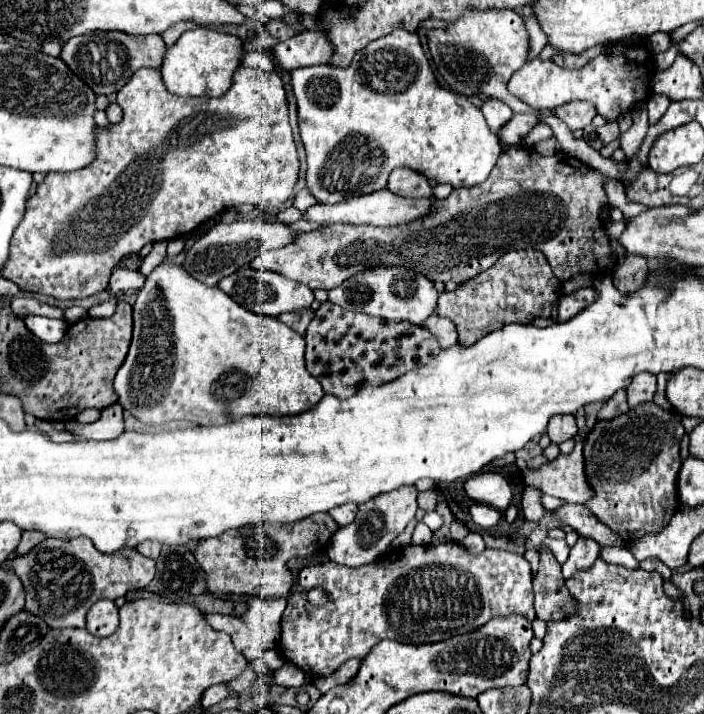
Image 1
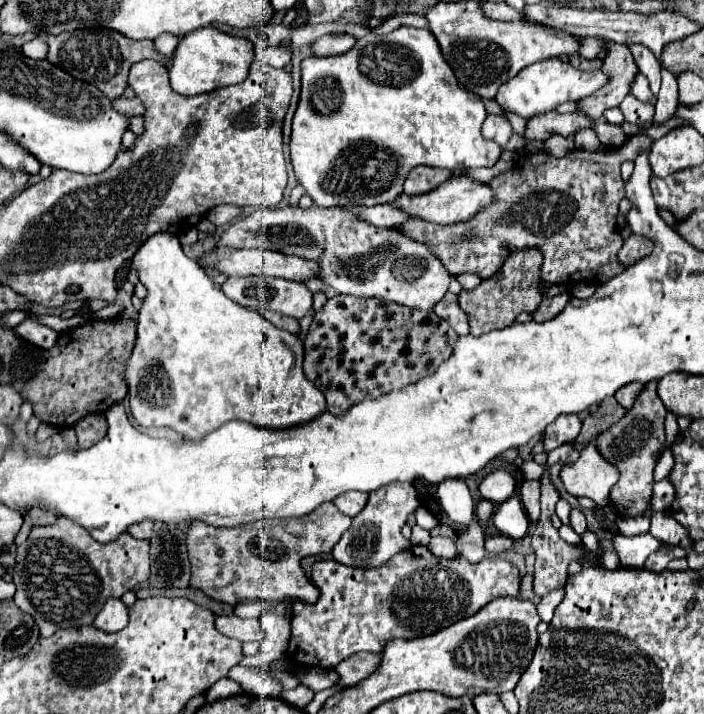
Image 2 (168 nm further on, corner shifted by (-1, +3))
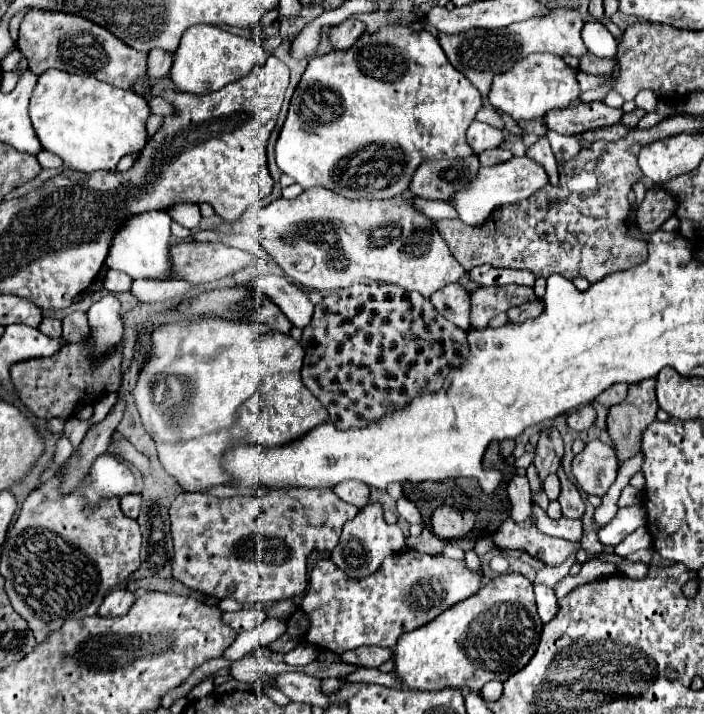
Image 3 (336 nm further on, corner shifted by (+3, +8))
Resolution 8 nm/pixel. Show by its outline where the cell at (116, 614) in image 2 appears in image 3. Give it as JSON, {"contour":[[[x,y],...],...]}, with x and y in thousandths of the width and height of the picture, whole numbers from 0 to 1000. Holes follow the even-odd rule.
{"contour":[[[163,825],[163,828],[158,828],[158,831],[146,839],[146,845],[143,845],[143,850],[141,850],[138,859],[141,859],[143,864],[172,864],[172,861],[178,861],[178,859],[186,853],[189,842],[192,842],[192,836],[189,836],[186,828]]]}

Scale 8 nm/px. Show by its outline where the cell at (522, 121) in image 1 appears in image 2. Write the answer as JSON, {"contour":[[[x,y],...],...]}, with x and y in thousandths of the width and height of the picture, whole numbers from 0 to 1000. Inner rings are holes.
{"contour":[[[777,157],[768,162],[760,162],[749,171],[746,196],[777,196],[783,188],[800,188],[803,193],[817,190],[822,182],[839,179],[839,165],[825,157],[814,160],[794,160],[794,157]]]}

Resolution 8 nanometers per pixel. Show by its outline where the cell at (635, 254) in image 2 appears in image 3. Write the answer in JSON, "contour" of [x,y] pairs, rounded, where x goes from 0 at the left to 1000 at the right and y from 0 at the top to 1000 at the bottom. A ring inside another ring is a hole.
{"contour":[[[919,265],[913,284],[905,293],[905,318],[913,326],[930,326],[959,298],[959,282],[933,265]]]}

